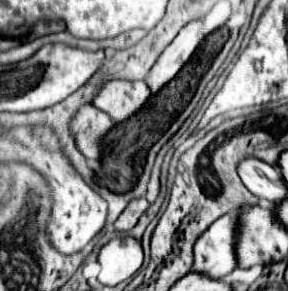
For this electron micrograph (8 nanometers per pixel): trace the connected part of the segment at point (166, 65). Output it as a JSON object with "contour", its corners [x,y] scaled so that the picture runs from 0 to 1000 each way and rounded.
{"contour":[[[698,65],[656,72],[622,120],[580,155],[580,168],[559,182],[552,210],[531,223],[524,258],[510,271],[510,292],[524,299],[531,320],[545,320],[566,292],[580,292],[615,251],[622,237],[649,216],[649,203],[670,189],[670,175],[691,162],[705,120],[698,120]]]}

